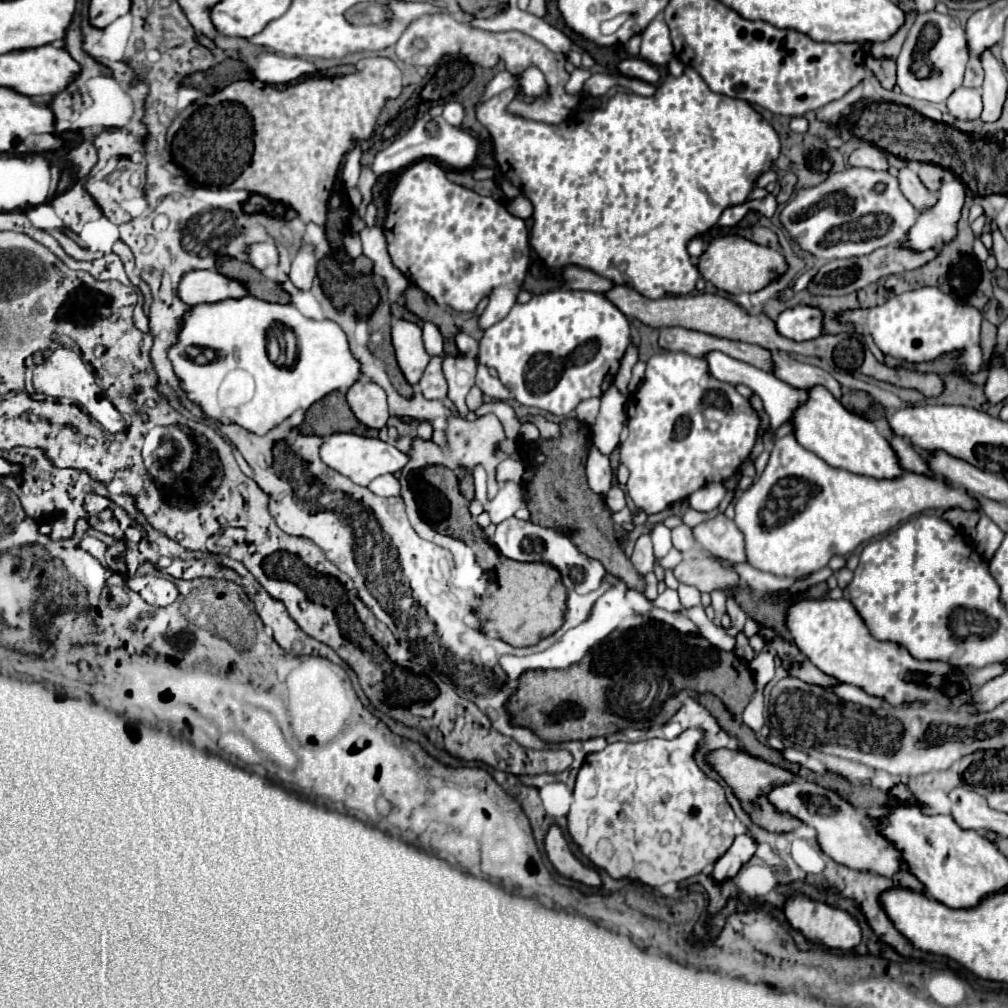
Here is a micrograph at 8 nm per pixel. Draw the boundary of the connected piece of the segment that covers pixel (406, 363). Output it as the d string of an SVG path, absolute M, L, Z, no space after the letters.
M398 319L392 325L392 345L394 345L398 365L406 377L406 381L410 385L418 383L430 361L430 355L426 353L424 345L422 345L420 327L412 321Z

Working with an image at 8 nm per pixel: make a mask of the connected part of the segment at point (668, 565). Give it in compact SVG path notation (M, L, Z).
M670 549L670 553L660 559L660 565L662 565L664 569L674 569L680 561L682 561L682 553L680 553L678 549Z

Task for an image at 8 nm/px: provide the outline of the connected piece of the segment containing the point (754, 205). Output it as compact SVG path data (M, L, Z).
M768 193L764 199L758 199L758 201L750 201L747 199L744 203L748 203L750 209L762 213L764 217L772 217L776 213L776 207L778 207L778 201L772 193Z

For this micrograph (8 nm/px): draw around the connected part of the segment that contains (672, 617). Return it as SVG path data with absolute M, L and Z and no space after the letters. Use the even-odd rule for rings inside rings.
M652 609L652 617L654 619L660 619L668 625L672 625L674 629L678 629L680 633L684 635L698 635L698 627L696 623L692 623L686 615L682 613L670 613L670 611L664 611L664 609Z

